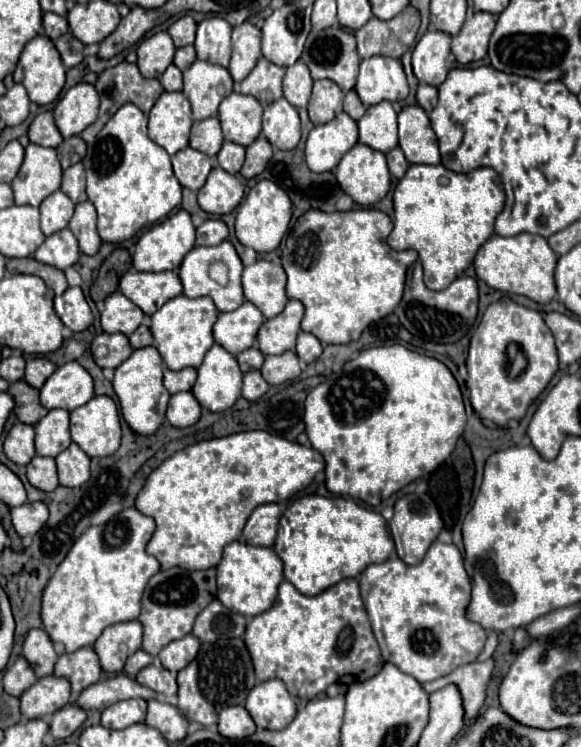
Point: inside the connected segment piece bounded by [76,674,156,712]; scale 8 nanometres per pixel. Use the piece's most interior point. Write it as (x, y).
(98, 696)

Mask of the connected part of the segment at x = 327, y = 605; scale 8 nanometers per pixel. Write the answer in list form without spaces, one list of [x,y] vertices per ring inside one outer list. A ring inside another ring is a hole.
[[[356,578],[342,580],[318,596],[304,596],[284,580],[274,606],[246,626],[244,642],[259,682],[280,678],[292,696],[304,700],[320,696],[334,682],[368,680],[384,664]]]

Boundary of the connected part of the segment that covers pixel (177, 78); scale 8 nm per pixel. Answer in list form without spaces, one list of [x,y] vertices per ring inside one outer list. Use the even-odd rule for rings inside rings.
[[[170,64],[170,66],[166,68],[166,72],[160,76],[160,84],[162,84],[164,90],[168,90],[168,92],[182,90],[182,72],[180,72],[174,64]]]

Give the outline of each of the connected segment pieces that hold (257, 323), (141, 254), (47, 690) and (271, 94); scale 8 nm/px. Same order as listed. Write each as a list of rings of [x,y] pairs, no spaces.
[[[244,302],[240,308],[218,316],[214,324],[214,340],[224,350],[236,356],[242,350],[254,346],[256,332],[262,326],[262,322],[264,322],[262,312],[252,302]]]
[[[178,210],[176,214],[168,216],[166,220],[154,224],[148,228],[140,240],[136,242],[136,252],[132,256],[136,270],[150,270],[150,272],[162,272],[162,270],[178,270],[184,256],[194,248],[194,226],[190,220],[190,214],[186,210]]]
[[[44,676],[20,696],[20,712],[28,720],[50,718],[56,710],[70,704],[70,684],[66,678]]]
[[[260,58],[254,70],[242,80],[242,94],[250,94],[258,102],[262,102],[262,106],[268,106],[282,98],[282,78],[282,66],[276,66],[266,58]]]

